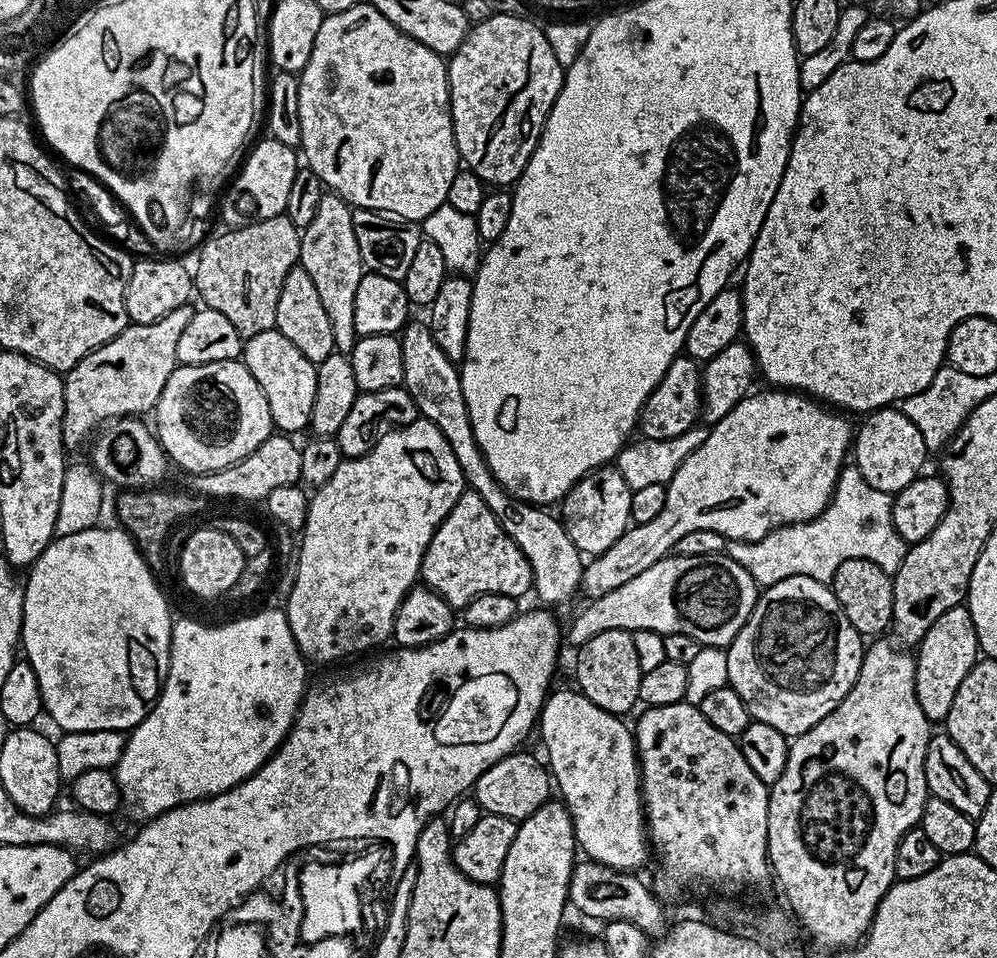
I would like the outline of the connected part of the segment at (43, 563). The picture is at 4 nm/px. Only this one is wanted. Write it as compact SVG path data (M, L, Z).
M97 526L87 528L78 534L56 536L48 549L31 565L24 584L24 621L20 631L22 652L30 666L34 666L34 674L38 674L38 686L42 690L44 712L64 732L97 732L98 730L114 730L127 733L148 717L148 709L161 687L162 678L168 675L170 662L170 646L172 645L172 625L174 615L168 609L168 600L162 589L156 585L157 577L148 567L140 551L128 533L119 526L103 528Z

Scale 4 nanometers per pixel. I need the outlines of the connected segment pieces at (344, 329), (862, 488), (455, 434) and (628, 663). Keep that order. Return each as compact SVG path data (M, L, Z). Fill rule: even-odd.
M325 194L322 202L318 202L318 214L314 214L314 222L306 226L300 233L299 267L310 274L314 287L318 289L318 298L322 298L322 306L326 309L326 318L330 318L330 330L334 330L334 349L345 354L351 353L358 339L354 330L354 294L358 294L358 282L366 271L358 254L358 242L354 242L353 209L348 201L335 194Z
M845 466L840 470L840 477L836 479L836 489L832 501L824 507L822 514L813 520L804 520L801 524L787 524L785 528L776 528L766 538L755 540L747 544L745 540L729 540L726 544L726 554L738 562L755 578L757 585L767 586L782 582L782 578L791 576L805 576L825 582L831 581L834 570L842 566L850 558L866 558L878 566L889 570L900 567L902 555L902 541L898 530L892 521L893 497L882 490L874 490L866 478L854 466Z
M427 323L405 324L400 345L404 367L402 387L408 391L410 398L414 398L420 416L434 422L434 426L442 430L442 438L450 442L450 450L454 450L454 458L458 458L458 467L462 469L465 485L478 498L482 498L486 506L490 506L490 514L498 518L502 530L506 530L506 534L519 546L522 554L526 554L532 571L534 596L544 606L566 603L575 592L581 591L585 561L574 542L570 542L570 534L566 534L564 521L559 515L552 513L551 516L547 507L516 499L500 485L498 478L494 478L470 426L470 414L466 410L466 398L462 394L460 369L454 361L446 358L446 354L442 354L442 346L434 342L434 334L428 329Z
M602 630L602 634L594 634L590 642L579 645L576 656L575 687L594 702L594 706L602 706L602 710L623 717L638 704L638 682L640 667L638 653L634 651L634 638L626 630Z

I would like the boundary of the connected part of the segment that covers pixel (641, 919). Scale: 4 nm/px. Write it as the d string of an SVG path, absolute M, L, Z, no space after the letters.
M581 859L572 869L570 878L568 899L571 907L573 909L576 907L582 915L589 916L592 920L600 920L599 922L629 920L647 937L663 937L670 921L668 922L668 916L660 905L661 897L655 891L652 893L636 876L639 875L619 872L616 868L599 864L597 860Z

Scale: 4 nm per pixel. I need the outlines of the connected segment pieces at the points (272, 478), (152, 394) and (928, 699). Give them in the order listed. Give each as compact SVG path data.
M273 434L258 446L246 458L226 466L222 470L213 472L198 472L191 477L191 491L205 497L213 496L216 500L260 500L267 501L272 491L278 490L278 486L299 485L302 474L301 445L295 444L293 437L288 434Z
M186 303L158 318L158 322L129 323L114 339L86 354L82 362L75 364L66 373L62 422L65 449L78 447L92 431L95 433L105 422L136 418L144 414L140 412L151 413L155 409L162 394L162 386L166 386L166 378L170 378L170 374L178 366L176 343L182 330L186 330L193 311L193 305Z
M967 605L951 607L942 614L920 640L916 651L915 693L918 704L931 723L941 723L947 719L963 679L980 658L980 643Z

